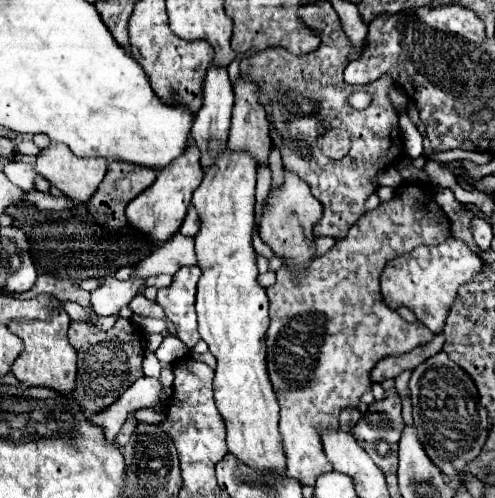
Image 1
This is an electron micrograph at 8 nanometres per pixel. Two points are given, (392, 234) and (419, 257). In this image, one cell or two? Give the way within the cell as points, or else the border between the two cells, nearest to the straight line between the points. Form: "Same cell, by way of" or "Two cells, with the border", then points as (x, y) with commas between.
Two cells, with the border (397, 310), (390, 308), (390, 305), (384, 300), (381, 293), (381, 275), (384, 268), (392, 260), (412, 252), (418, 246), (438, 245), (451, 235)

